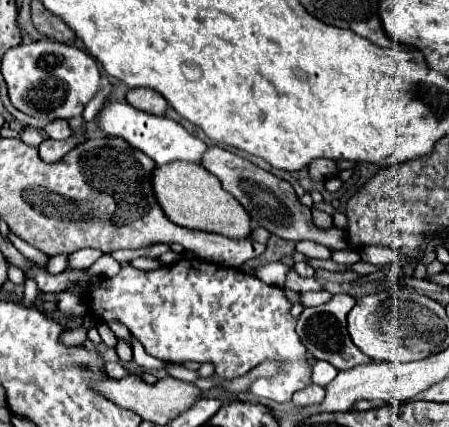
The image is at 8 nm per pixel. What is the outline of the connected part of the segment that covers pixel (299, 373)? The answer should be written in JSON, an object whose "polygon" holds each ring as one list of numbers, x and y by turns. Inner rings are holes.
{"polygon":[[180,258,174,264,160,266,156,270,136,270,132,266,122,266,116,276,106,278,88,274,88,270,84,268,50,274,46,264,36,262,34,268,28,270,28,276,38,284,40,292,64,292,78,286,86,294,92,294,92,298,88,298,88,306,100,322,124,324,150,356,168,364,182,364,184,360,194,360,200,364,210,362,214,364,218,376,232,380,248,374,264,360,274,360,278,364,278,374,272,378,258,378,248,388,248,392,252,392,254,396,270,398,274,402,290,402,296,390,302,390,310,384,312,370,306,360,306,348,300,344,298,334,294,332,296,320,290,314,292,304,286,298,284,290,268,286,256,276,244,274,238,268,226,268,222,264,210,264,198,258]]}

